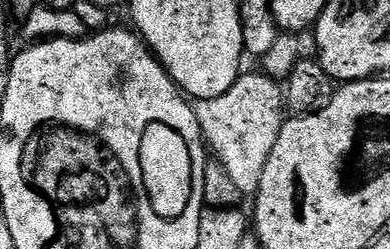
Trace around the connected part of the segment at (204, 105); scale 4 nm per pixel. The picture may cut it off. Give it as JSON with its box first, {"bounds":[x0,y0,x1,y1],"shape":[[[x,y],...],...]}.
{"bounds":[194,71,284,195],"shape":[[[261,71],[243,72],[216,99],[194,101],[194,114],[200,123],[202,139],[206,142],[213,160],[221,165],[234,188],[242,195],[253,195],[260,187],[260,175],[264,175],[264,163],[276,147],[276,139],[284,120],[284,89],[275,78]]]}

